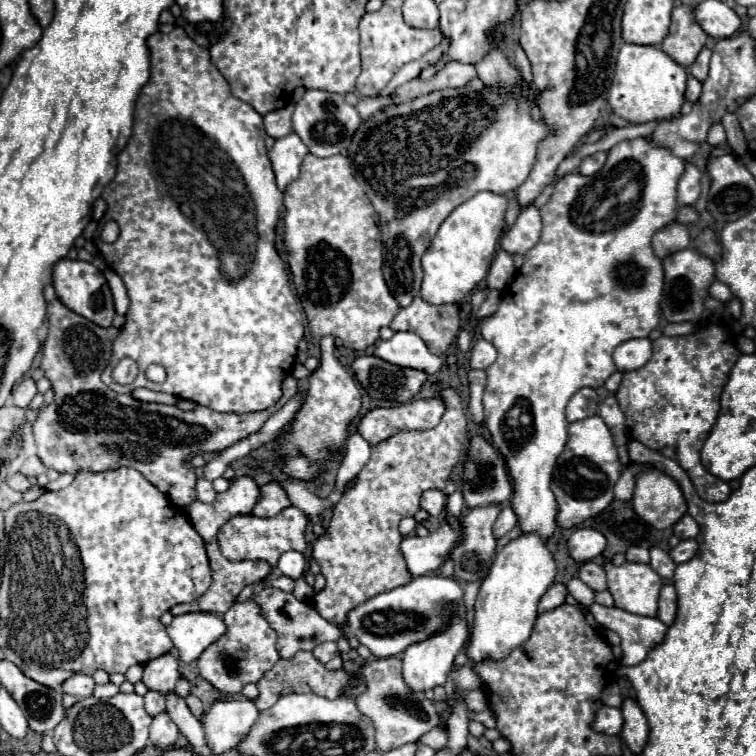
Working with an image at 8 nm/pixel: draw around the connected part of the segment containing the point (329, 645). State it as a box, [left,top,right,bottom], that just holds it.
[312,641,338,663]

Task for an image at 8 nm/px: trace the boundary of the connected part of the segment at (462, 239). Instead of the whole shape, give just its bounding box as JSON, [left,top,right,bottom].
[420,191,508,305]

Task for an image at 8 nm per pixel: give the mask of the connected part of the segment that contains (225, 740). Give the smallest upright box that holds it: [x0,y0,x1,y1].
[202,699,260,755]

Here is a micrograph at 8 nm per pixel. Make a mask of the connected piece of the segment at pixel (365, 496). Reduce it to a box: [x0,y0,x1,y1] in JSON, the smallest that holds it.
[312,387,468,631]

